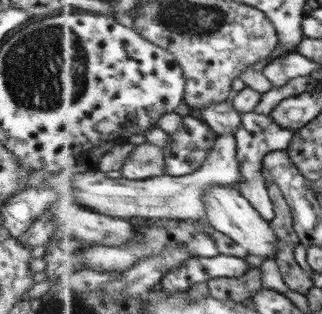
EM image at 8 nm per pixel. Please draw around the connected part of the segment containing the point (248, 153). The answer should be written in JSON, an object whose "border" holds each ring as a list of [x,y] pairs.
{"border":[[[256,111],[249,113],[242,112],[242,114],[242,126],[236,133],[238,137],[239,162],[242,164],[243,178],[245,178],[241,184],[240,191],[242,195],[247,197],[251,201],[251,204],[263,214],[263,217],[267,219],[267,221],[273,222],[276,218],[276,210],[273,201],[271,201],[269,189],[267,189],[267,181],[265,181],[265,177],[263,177],[264,161],[267,155],[272,151],[288,150],[291,147],[297,131],[293,128],[279,125],[271,114],[260,114]]]}

